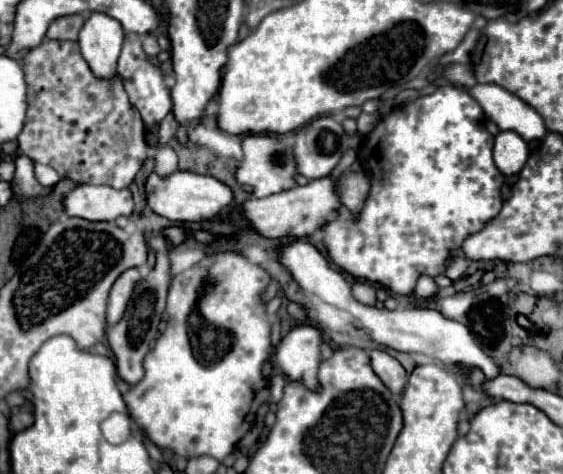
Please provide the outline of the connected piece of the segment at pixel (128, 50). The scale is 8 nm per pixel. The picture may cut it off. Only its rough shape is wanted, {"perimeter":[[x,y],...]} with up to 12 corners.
{"perimeter":[[124,39],[118,75],[144,123],[172,107],[140,39]]}

